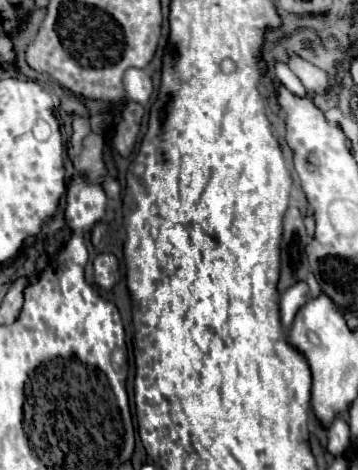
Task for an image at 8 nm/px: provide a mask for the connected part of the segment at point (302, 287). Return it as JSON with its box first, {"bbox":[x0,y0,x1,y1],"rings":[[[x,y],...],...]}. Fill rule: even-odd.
{"bbox":[279,283,311,333],"rings":[[[297,283],[297,285],[293,285],[291,289],[287,289],[287,291],[281,295],[279,313],[281,313],[283,333],[289,331],[295,313],[297,313],[305,303],[309,303],[309,299],[311,299],[311,293],[309,293],[307,283]]]}

